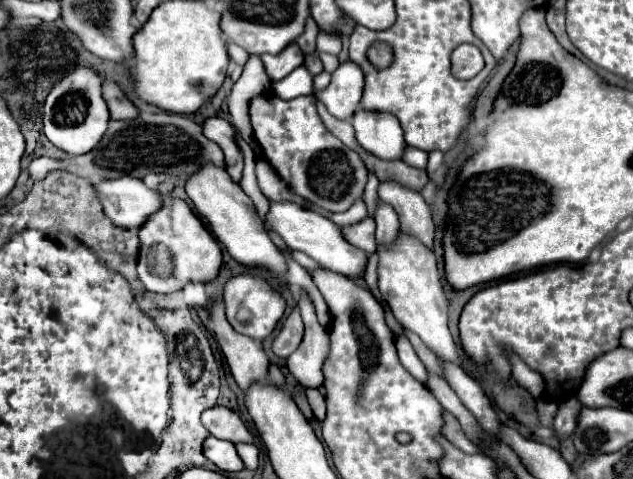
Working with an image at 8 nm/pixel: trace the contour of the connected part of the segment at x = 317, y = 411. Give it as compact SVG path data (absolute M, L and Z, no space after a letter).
M306 389L306 395L308 395L308 403L314 411L314 417L318 421L324 421L324 415L326 415L326 403L324 403L324 395L320 389Z

